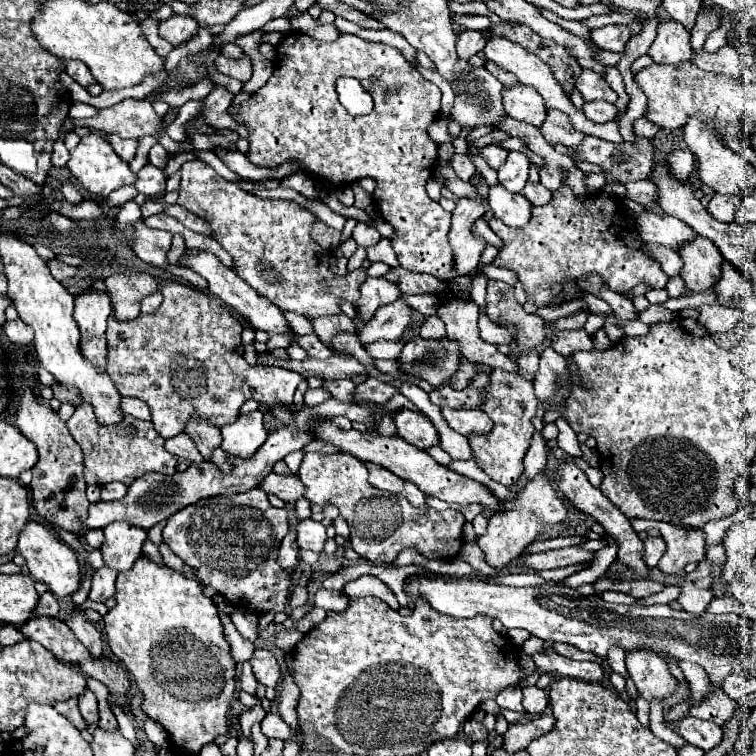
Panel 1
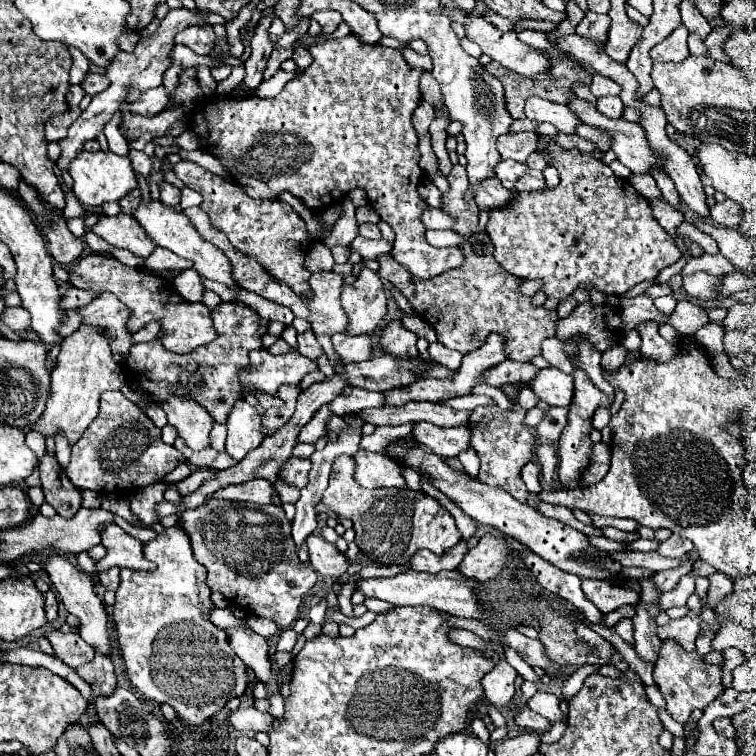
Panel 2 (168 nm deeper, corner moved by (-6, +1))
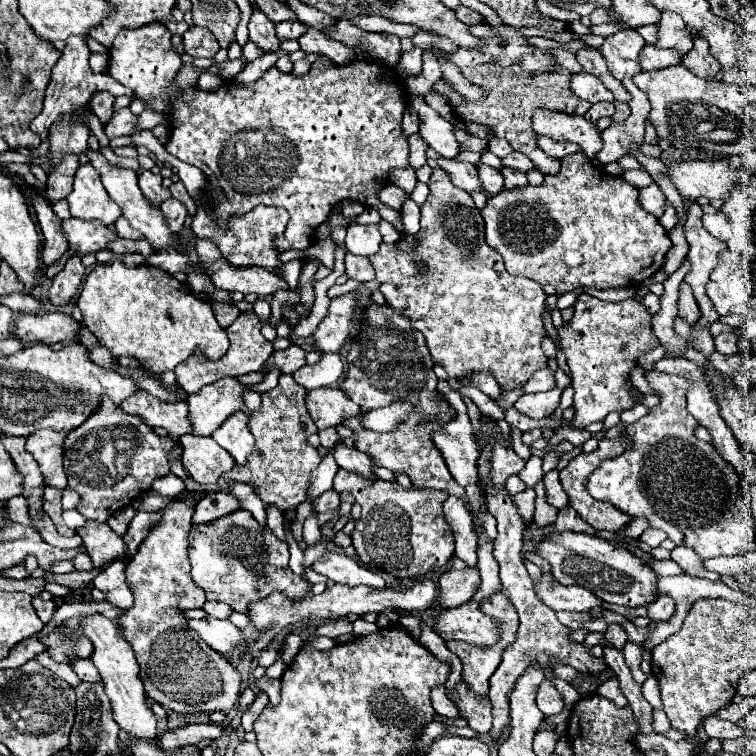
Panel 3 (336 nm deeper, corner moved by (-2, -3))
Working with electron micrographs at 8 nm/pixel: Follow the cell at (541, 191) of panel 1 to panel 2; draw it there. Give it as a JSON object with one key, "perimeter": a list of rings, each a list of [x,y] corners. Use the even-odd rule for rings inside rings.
{"perimeter":[[[527,170],[515,184],[515,190],[519,190],[519,192],[521,190],[531,192],[531,190],[541,190],[541,188],[545,188],[545,178],[539,170]]]}

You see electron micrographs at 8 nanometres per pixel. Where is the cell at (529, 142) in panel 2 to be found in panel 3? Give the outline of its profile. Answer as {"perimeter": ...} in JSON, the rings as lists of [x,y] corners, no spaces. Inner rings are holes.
{"perimeter":[[[491,138],[489,140],[489,152],[493,152],[499,158],[505,158],[513,152],[513,148],[509,146],[509,142],[505,138]]]}

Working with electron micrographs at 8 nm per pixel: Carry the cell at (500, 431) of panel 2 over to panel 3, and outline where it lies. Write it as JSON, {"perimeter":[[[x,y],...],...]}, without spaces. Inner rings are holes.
{"perimeter":[[[485,436],[483,438],[483,444],[481,444],[481,454],[477,458],[477,468],[479,468],[479,484],[487,484],[485,486],[485,500],[487,500],[487,508],[489,512],[495,516],[497,520],[497,538],[495,538],[495,560],[499,562],[499,576],[501,576],[501,582],[503,582],[503,588],[505,588],[505,594],[509,598],[509,602],[515,606],[517,614],[519,614],[519,634],[517,634],[517,640],[505,648],[503,652],[503,660],[499,664],[499,668],[495,670],[495,674],[491,676],[489,684],[489,700],[493,704],[493,728],[491,728],[491,738],[497,740],[499,734],[509,726],[509,692],[513,690],[517,678],[521,676],[521,672],[525,672],[525,668],[529,664],[541,664],[541,668],[547,668],[551,670],[555,662],[561,662],[561,664],[569,664],[573,666],[575,670],[579,672],[603,672],[607,670],[609,666],[605,664],[603,658],[597,658],[591,654],[591,650],[583,644],[583,642],[573,642],[569,636],[571,636],[571,628],[567,628],[565,624],[561,624],[555,616],[555,610],[551,610],[549,606],[541,604],[541,600],[537,600],[537,594],[535,594],[535,584],[531,582],[527,570],[525,570],[525,564],[523,564],[523,558],[521,558],[521,548],[523,548],[523,528],[525,528],[525,522],[521,520],[519,512],[517,512],[517,506],[513,504],[511,496],[509,496],[509,490],[507,488],[493,488],[491,480],[489,480],[489,456],[493,454],[493,440],[491,436]]]}

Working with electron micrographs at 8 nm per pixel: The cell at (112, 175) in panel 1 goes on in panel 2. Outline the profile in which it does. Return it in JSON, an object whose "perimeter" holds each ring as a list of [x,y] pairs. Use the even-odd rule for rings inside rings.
{"perimeter":[[[83,150],[81,156],[77,156],[77,160],[73,160],[73,164],[69,166],[69,174],[75,180],[73,192],[75,192],[77,200],[85,206],[91,206],[91,208],[99,208],[111,200],[121,200],[123,196],[127,196],[131,190],[137,188],[131,160],[117,156],[113,152],[103,152],[103,150],[87,152],[87,150]]]}

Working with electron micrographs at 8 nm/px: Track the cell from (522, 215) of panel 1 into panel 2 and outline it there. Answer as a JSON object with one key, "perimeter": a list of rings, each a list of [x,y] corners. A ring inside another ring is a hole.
{"perimeter":[[[491,176],[487,180],[483,180],[477,188],[475,188],[475,202],[479,204],[479,208],[487,206],[487,208],[501,208],[505,204],[509,204],[509,200],[515,196],[513,190],[507,190],[501,186],[501,182]]]}

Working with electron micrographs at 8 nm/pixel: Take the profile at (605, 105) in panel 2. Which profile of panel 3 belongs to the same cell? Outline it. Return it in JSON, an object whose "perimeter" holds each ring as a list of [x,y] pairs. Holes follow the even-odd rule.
{"perimeter":[[[597,102],[597,104],[593,104],[593,106],[589,108],[589,112],[585,114],[585,118],[587,118],[589,122],[597,122],[597,120],[603,118],[603,116],[613,116],[613,112],[615,112],[613,102]]]}

